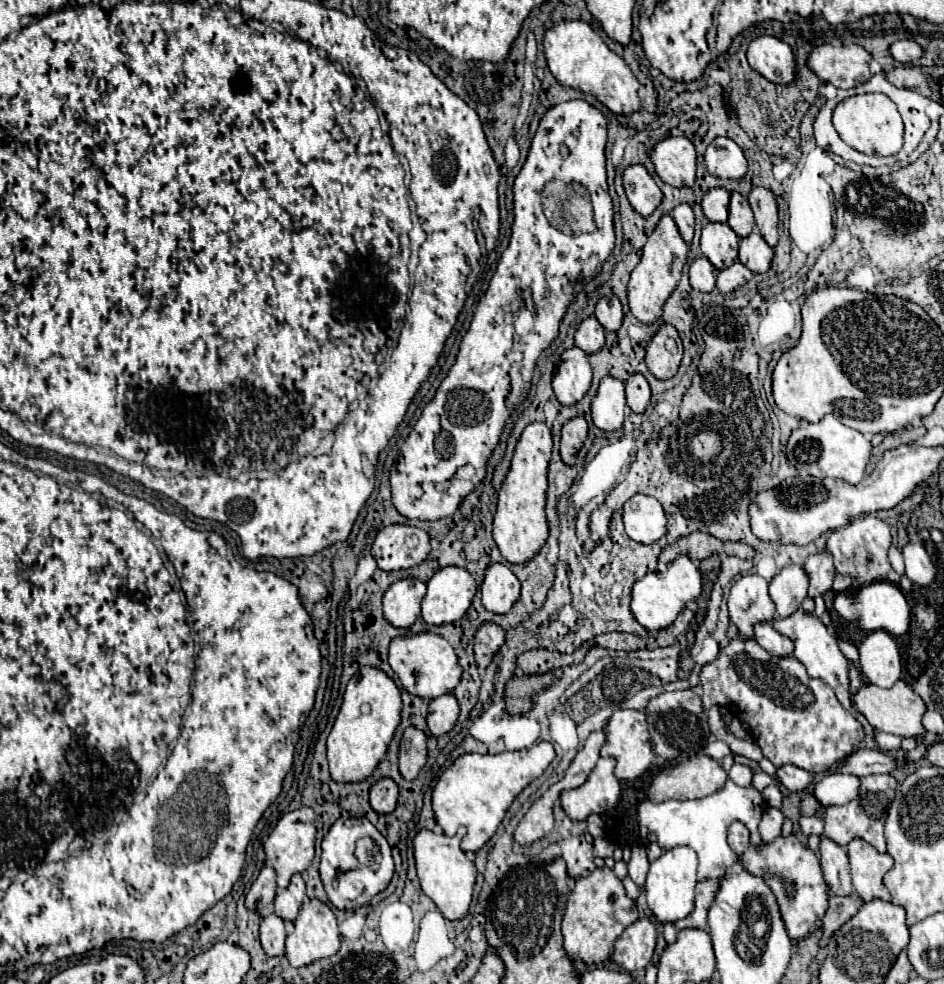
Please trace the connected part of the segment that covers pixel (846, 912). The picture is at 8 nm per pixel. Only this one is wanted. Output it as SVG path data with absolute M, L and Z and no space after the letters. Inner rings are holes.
M829 890L829 906L827 906L827 914L823 914L823 918L819 920L819 930L821 930L821 938L819 938L819 948L825 948L829 938L851 918L859 912L861 908L861 898L857 894L849 894L849 896L837 896L831 894Z

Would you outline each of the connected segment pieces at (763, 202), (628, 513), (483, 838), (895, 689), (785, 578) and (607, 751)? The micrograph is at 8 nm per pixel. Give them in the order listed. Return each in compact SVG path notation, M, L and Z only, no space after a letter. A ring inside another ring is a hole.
M755 186L751 190L751 194L747 196L753 214L755 214L755 222L757 228L761 232L761 236L765 238L765 242L769 246L777 244L777 200L775 194L771 194L771 190Z
M635 494L625 502L623 524L629 538L641 544L651 544L667 532L667 518L659 500L647 494Z
M537 742L531 748L525 750L517 750L517 752L499 752L499 754L477 754L477 752L469 752L469 754L461 754L459 758L455 758L455 762L443 770L437 786L433 788L433 812L435 812L435 820L437 824L443 828L443 832L447 836L455 836L459 832L463 832L461 836L461 850L463 852L471 852L475 854L495 832L497 826L501 824L507 808L511 806L513 798L537 776L541 776L541 772L551 764L551 760L555 758L555 750L549 742Z
M895 682L891 688L881 688L875 684L861 684L855 694L851 694L853 708L867 718L867 722L881 732L897 734L897 736L919 736L923 738L925 728L921 726L921 716L925 714L925 704L923 700L905 684L905 682Z
M785 566L769 584L769 594L777 606L777 616L793 614L807 596L807 572L803 566Z
M615 710L611 714L611 718L607 720L605 738L607 738L607 742L601 748L601 756L613 756L617 760L615 776L619 780L639 778L641 774L645 774L651 768L655 754L651 752L651 746L649 746L649 730L647 730L643 710Z

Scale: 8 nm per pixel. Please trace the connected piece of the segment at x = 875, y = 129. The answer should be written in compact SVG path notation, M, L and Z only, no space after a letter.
M857 94L849 96L835 106L833 126L841 140L851 148L871 154L871 156L889 156L897 154L903 146L903 122L897 112L897 106L885 94Z

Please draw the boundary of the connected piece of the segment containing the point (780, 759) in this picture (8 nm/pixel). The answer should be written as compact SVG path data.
M731 638L717 658L701 668L699 680L703 710L711 706L733 710L733 716L749 724L753 740L775 766L793 764L807 772L823 772L861 742L863 726L851 710L839 704L825 682L809 678L795 656L775 658L755 640Z

